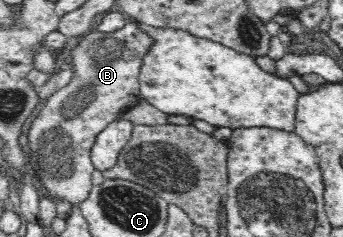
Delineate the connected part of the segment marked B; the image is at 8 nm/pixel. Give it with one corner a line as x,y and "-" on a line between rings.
134,20
112,33
88,31
82,36
80,42
72,49
73,77
68,86
62,87
56,93
44,99
44,107
40,107
40,113
30,126
27,134
28,159
31,171
40,180
41,194
45,194
54,201
67,201
73,206
78,206
88,199
92,192
92,174
94,166
90,159
90,149
100,135
100,131
117,120
119,114
128,105
140,102
142,97
139,88
139,72
144,57
148,54
153,40
146,32
140,32
140,28
134,24

